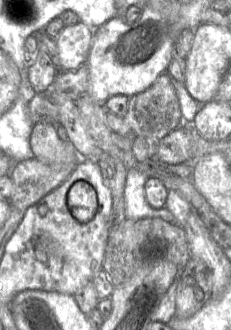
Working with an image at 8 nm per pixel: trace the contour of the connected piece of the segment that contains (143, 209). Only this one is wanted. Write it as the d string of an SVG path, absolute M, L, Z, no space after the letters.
M141 168L128 170L125 187L125 214L126 219L162 218L170 223L179 224L174 215L166 208L153 208L145 198L144 186L149 174Z

